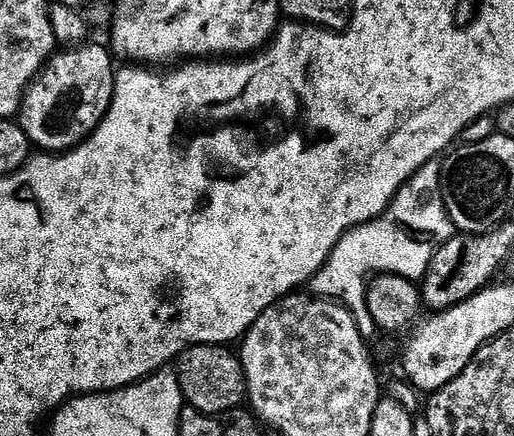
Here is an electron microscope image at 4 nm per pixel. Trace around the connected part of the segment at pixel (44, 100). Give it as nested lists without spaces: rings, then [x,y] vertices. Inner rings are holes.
[[[80,44],[74,48],[64,49],[62,52],[52,53],[28,86],[21,101],[17,121],[29,136],[32,147],[43,152],[66,152],[78,146],[83,139],[90,136],[99,127],[99,122],[105,116],[115,91],[116,67],[111,66],[113,55],[106,45],[91,45]]]

